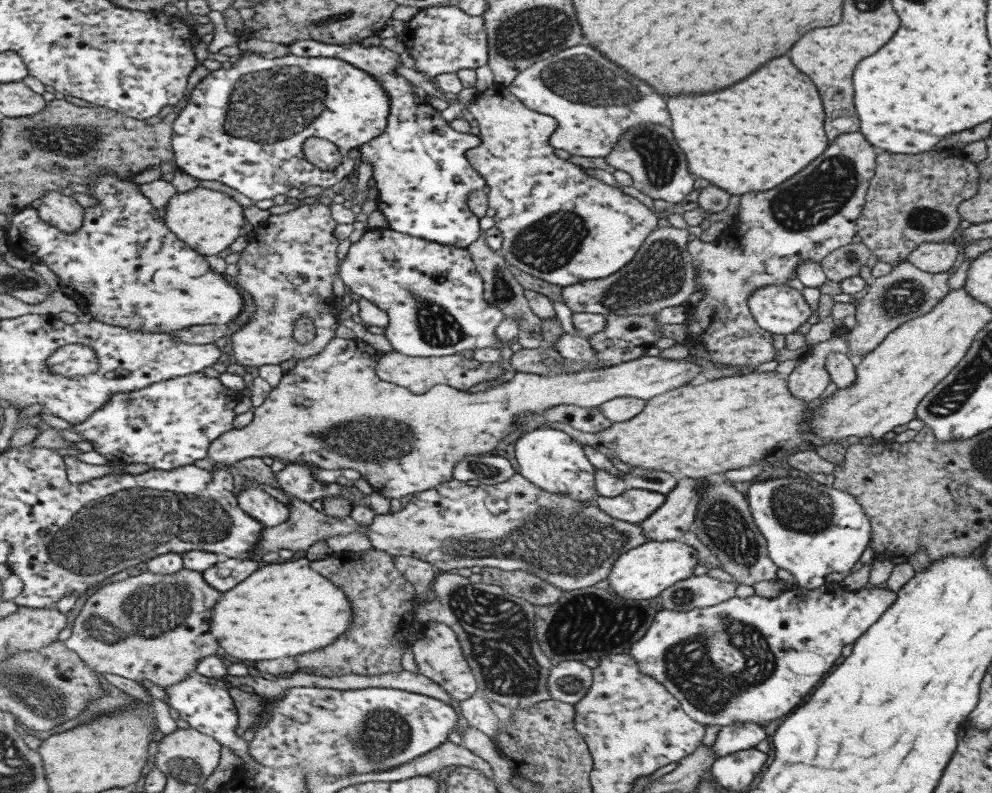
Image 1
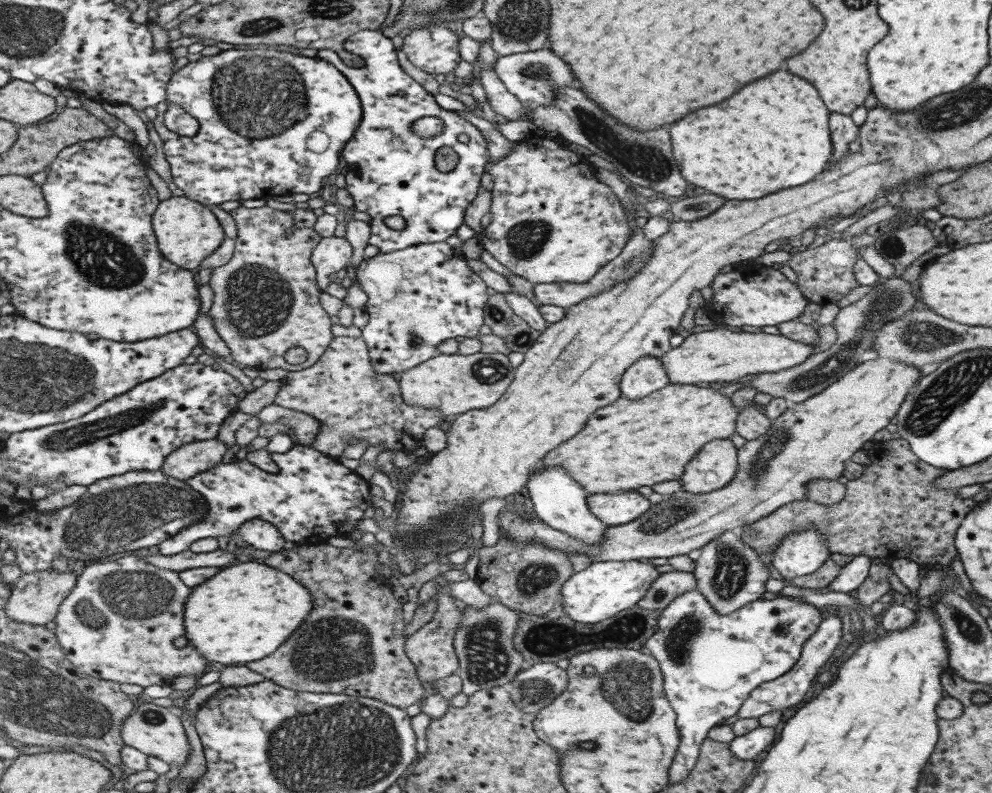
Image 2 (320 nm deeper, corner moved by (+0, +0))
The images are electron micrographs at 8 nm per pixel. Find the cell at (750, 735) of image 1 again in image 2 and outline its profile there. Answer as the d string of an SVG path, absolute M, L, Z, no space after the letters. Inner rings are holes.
M826 616L821 619L819 626L815 632L807 637L805 643L802 644L799 658L794 666L785 675L779 676L766 683L758 684L751 692L748 692L746 699L741 703L739 710L736 712L739 719L757 719L758 716L763 716L767 712L773 710L783 710L789 706L794 706L803 701L803 696L807 694L807 690L811 690L811 682L817 676L817 671L822 664L831 656L831 652L841 636L841 618L839 616Z

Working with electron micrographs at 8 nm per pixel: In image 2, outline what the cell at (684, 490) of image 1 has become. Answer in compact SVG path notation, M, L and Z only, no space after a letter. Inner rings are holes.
M730 439L710 440L689 459L678 479L683 491L702 495L727 485L736 468L736 448Z

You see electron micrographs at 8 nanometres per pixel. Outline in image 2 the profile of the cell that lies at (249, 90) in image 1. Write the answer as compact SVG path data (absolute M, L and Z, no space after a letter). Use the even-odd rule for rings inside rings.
M260 46L258 49L228 49L220 51L215 56L201 57L196 62L187 63L184 67L178 70L175 78L171 80L169 91L167 92L167 102L159 104L157 107L157 116L152 121L153 125L161 140L163 140L164 154L166 159L170 162L172 168L172 175L175 184L182 188L185 192L185 197L193 201L207 206L220 205L227 201L238 201L251 199L263 199L265 201L274 199L276 196L287 196L292 194L309 194L314 196L319 195L319 190L323 184L323 180L331 174L335 174L335 170L339 168L339 160L341 160L341 150L345 150L347 140L353 136L355 128L361 122L361 107L360 101L355 90L349 82L349 78L341 70L337 69L331 62L325 62L321 58L309 56L301 56L291 54L291 52L284 52L279 50L267 49ZM177 104L183 106L191 116L197 118L200 123L200 130L196 136L180 136L171 131L165 125L165 113L169 109L169 105ZM321 131L325 133L330 139L328 147L321 153L313 152L307 148L307 140L311 138L313 132Z

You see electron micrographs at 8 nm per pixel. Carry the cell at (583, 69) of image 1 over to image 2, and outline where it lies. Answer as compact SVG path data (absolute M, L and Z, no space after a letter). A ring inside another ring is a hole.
M535 49L497 58L493 64L493 71L507 92L515 96L515 99L519 100L525 108L533 110L538 106L555 104L557 88L573 88L575 86L575 80L571 76L567 64L563 64L561 60L550 49Z

